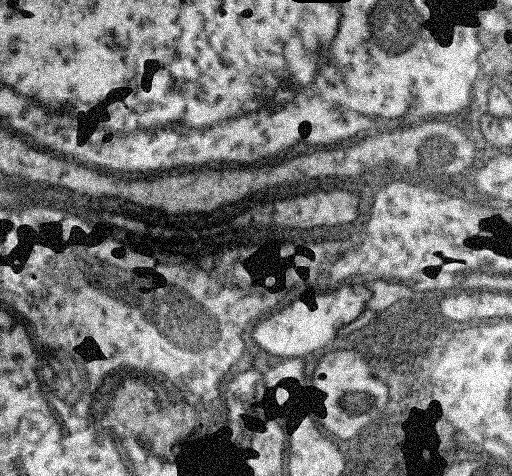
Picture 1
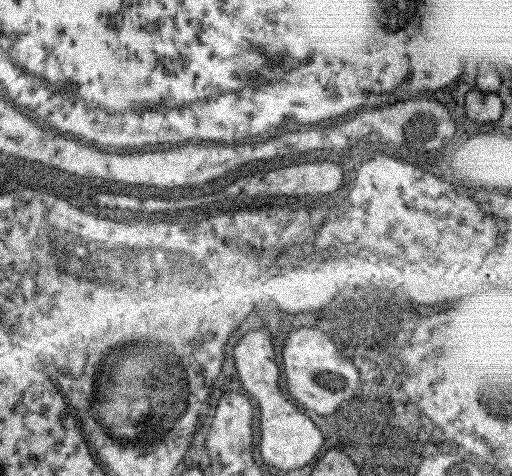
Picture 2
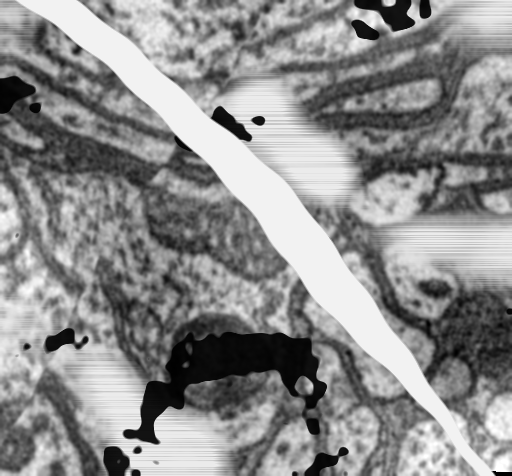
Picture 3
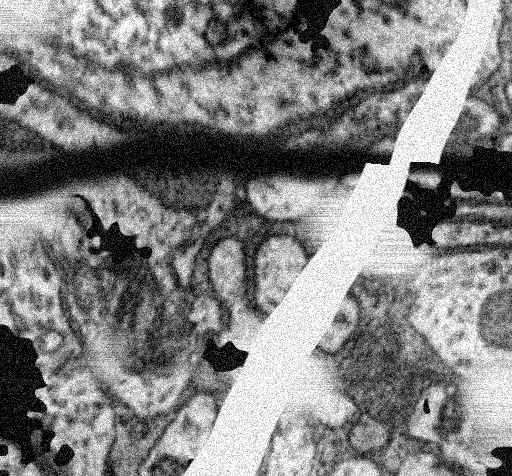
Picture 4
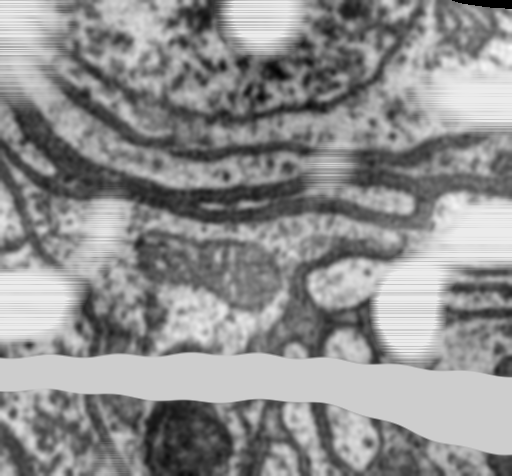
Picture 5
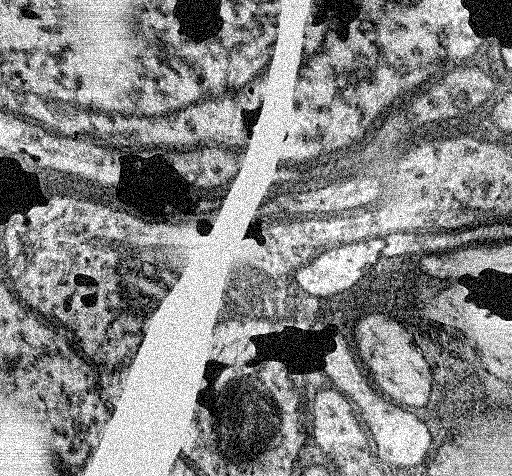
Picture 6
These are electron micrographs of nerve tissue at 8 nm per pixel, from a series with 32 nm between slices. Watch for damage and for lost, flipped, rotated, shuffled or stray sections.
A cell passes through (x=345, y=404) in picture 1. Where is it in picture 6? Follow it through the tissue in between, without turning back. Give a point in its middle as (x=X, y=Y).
(x=399, y=367)

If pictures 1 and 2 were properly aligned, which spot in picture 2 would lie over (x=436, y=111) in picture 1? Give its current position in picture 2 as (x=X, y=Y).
(x=425, y=86)

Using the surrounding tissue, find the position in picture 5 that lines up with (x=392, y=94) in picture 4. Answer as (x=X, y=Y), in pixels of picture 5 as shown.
(x=469, y=145)

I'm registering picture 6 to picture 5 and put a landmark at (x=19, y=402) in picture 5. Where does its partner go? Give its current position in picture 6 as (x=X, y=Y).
(x=42, y=413)

